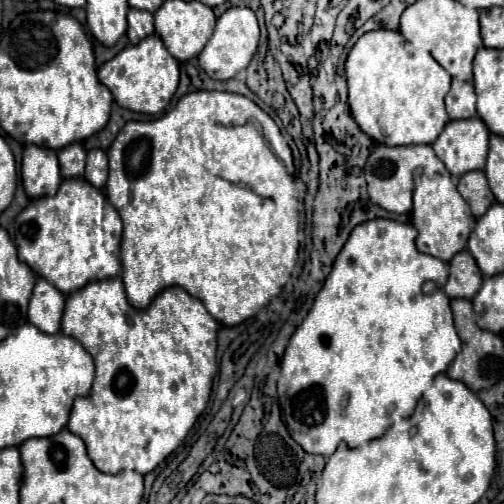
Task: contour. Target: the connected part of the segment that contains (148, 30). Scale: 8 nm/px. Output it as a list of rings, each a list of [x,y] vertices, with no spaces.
[[[130,9],[128,11],[128,33],[126,33],[130,43],[136,45],[152,33],[154,33],[154,15],[150,11]]]

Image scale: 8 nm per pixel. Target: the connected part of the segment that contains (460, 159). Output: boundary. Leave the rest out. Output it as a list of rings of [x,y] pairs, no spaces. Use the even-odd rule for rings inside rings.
[[[460,119],[450,121],[432,147],[446,169],[452,175],[462,177],[468,171],[484,169],[488,155],[488,137],[490,131],[482,119]]]

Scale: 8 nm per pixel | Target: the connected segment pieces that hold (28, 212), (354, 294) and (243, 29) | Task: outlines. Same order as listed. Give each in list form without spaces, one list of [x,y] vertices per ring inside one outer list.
[[[64,179],[56,195],[32,199],[30,205],[16,217],[14,243],[18,247],[18,259],[34,273],[48,279],[64,295],[90,281],[118,277],[122,269],[120,239],[120,215],[86,179]]]
[[[372,219],[366,221],[362,225],[358,225],[350,239],[346,241],[344,249],[340,251],[340,255],[334,261],[332,273],[328,275],[324,287],[320,289],[320,293],[314,299],[314,305],[310,309],[310,313],[306,315],[306,319],[298,325],[296,333],[292,335],[284,359],[282,359],[282,375],[278,379],[278,401],[284,413],[284,421],[288,427],[290,437],[308,453],[312,455],[322,455],[322,457],[330,457],[340,443],[346,443],[350,449],[360,447],[372,439],[378,439],[386,433],[386,429],[394,423],[394,419],[404,419],[410,417],[418,399],[422,397],[420,391],[420,383],[428,385],[438,373],[444,373],[448,369],[448,365],[452,363],[452,359],[460,353],[460,337],[454,329],[454,321],[452,321],[452,311],[450,311],[450,299],[442,293],[436,291],[432,295],[424,295],[422,293],[422,285],[426,281],[436,281],[436,283],[444,283],[448,279],[449,266],[446,262],[432,257],[432,255],[424,255],[416,249],[414,245],[414,237],[416,237],[416,229],[410,223],[398,223],[398,221],[390,221],[390,219]]]
[[[230,7],[218,19],[212,39],[202,49],[202,53],[198,57],[200,67],[216,81],[232,79],[238,71],[242,71],[250,65],[250,61],[256,53],[256,47],[258,47],[258,37],[260,37],[260,31],[258,31],[258,21],[256,21],[254,11],[248,11],[248,7]]]

